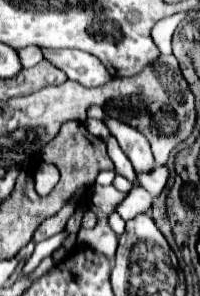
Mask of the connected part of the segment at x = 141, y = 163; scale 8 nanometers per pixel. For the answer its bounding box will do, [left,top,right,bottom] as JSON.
[105,119,155,173]

